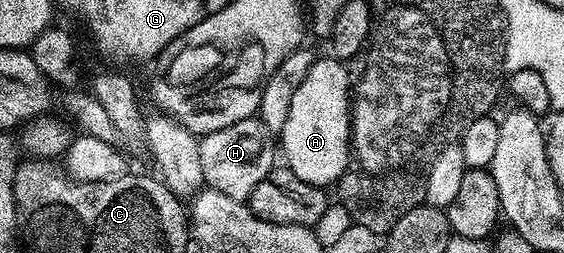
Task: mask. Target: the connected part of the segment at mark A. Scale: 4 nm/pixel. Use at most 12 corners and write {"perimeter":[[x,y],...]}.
{"perimeter":[[317,57],[278,134],[306,184],[350,166],[350,82]]}

